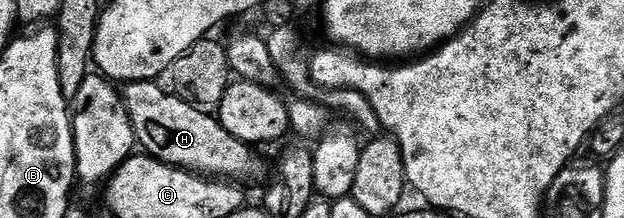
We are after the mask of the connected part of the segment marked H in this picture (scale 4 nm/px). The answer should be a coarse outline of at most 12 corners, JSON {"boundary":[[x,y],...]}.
{"boundary":[[157,81],[123,100],[137,145],[176,169],[257,181],[265,161]]}

